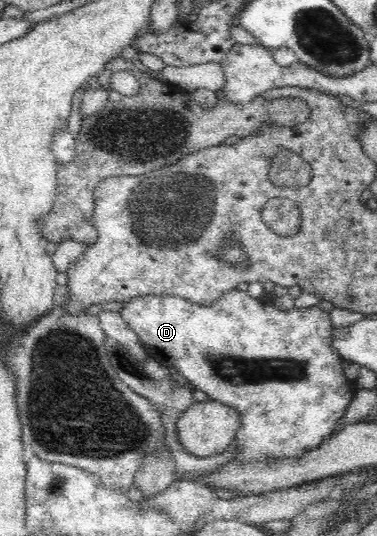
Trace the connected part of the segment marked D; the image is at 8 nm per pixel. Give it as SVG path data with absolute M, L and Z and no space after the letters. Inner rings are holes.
M233 290L214 301L212 306L195 305L183 297L172 295L151 295L147 297L136 297L126 302L122 311L122 319L135 331L140 341L147 347L150 355L158 360L160 364L173 367L185 377L194 388L206 392L210 399L218 400L232 406L240 413L240 427L236 433L237 453L232 457L235 461L260 461L260 459L284 459L284 457L302 457L305 453L320 447L324 441L328 441L337 432L335 429L344 417L352 397L354 397L354 384L344 374L342 367L343 358L331 346L333 340L333 325L330 313L322 311L318 305L298 309L294 307L290 311L279 311L274 305L266 305L260 299L252 298L247 291Z

